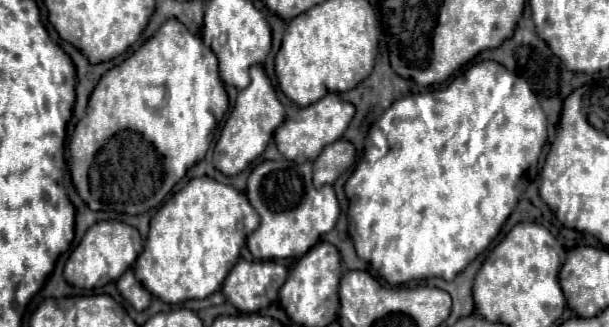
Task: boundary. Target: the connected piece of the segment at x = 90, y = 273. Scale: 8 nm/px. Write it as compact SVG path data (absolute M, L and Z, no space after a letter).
M117 220L97 222L85 232L79 246L71 252L71 256L65 264L63 276L69 284L73 284L77 288L87 288L87 290L101 288L109 282L115 282L125 270L129 270L135 264L141 250L143 250L143 240L141 240L137 228L117 222Z

